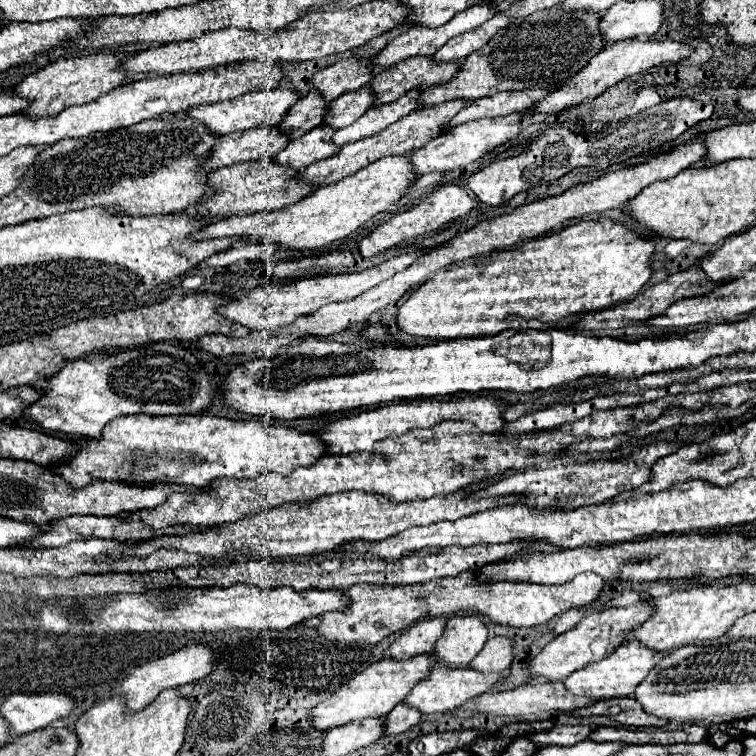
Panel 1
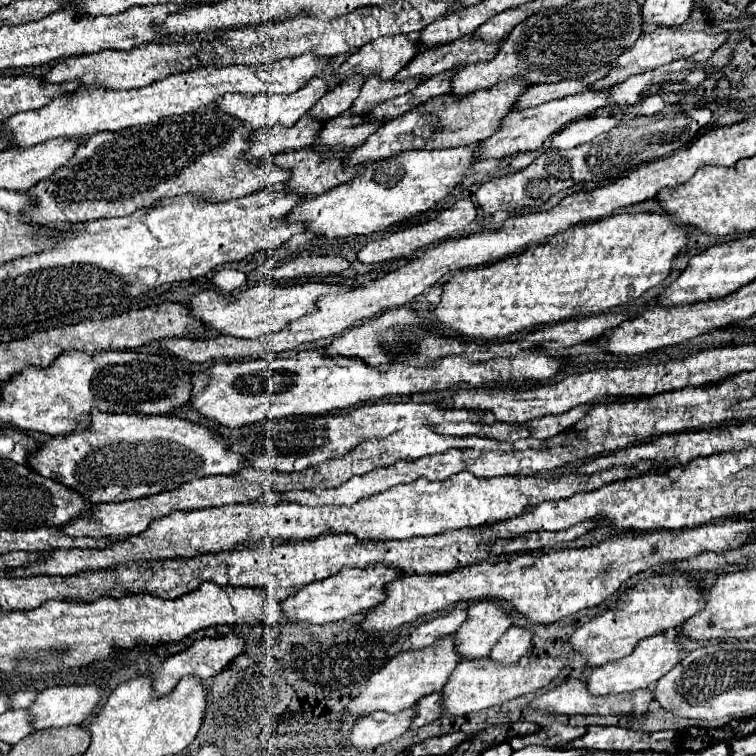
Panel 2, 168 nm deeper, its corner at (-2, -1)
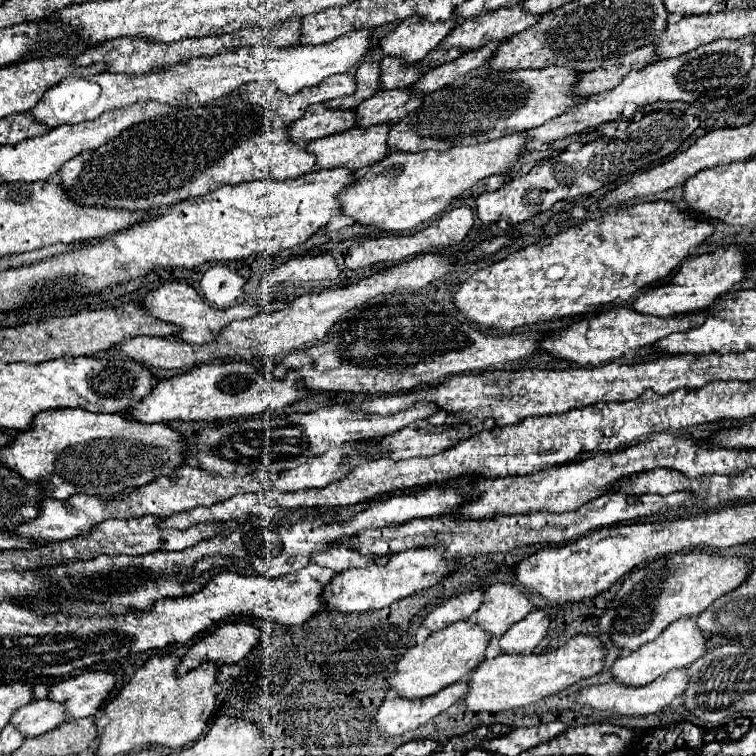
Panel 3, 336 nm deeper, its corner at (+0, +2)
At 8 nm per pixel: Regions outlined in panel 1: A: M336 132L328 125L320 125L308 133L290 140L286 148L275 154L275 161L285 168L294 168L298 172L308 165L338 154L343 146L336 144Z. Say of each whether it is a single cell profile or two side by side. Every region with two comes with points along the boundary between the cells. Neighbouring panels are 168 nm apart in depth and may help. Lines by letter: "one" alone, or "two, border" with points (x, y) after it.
A: one

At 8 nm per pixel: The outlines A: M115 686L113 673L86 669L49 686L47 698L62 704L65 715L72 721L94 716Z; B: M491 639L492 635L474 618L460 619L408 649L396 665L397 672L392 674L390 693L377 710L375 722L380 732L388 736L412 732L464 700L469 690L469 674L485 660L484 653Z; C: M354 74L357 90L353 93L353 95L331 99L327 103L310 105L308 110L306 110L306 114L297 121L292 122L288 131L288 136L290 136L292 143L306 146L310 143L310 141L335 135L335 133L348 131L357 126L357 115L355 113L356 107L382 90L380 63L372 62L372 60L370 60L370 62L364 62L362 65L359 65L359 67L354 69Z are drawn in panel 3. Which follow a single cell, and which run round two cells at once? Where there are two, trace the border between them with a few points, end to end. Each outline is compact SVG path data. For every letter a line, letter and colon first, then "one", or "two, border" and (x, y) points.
A: one
B: two, border (468, 676), (444, 686), (432, 694), (419, 698), (408, 698), (394, 692), (390, 693)
C: two, border (324, 104), (333, 108), (351, 108), (354, 110)

